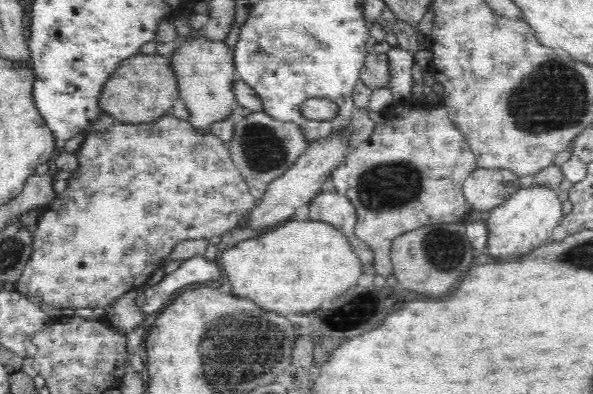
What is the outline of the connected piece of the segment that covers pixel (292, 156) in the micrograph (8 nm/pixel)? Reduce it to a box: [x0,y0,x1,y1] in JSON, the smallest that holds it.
[227,112,309,200]

